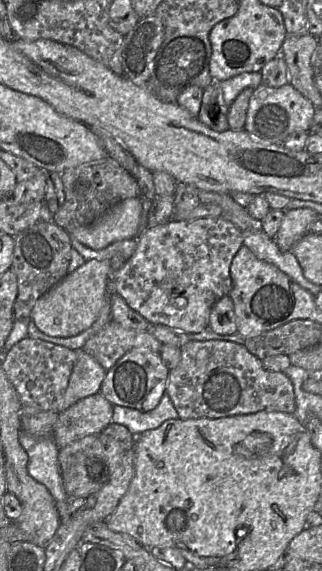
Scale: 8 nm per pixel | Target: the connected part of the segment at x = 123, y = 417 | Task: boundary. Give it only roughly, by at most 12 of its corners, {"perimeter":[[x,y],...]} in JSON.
{"perimeter":[[165,392],[148,412],[113,405],[112,421],[134,436],[179,418]]}

